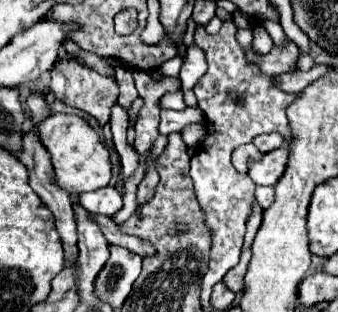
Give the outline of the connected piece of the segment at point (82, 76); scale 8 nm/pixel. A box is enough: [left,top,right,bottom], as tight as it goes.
[49,59,119,125]

